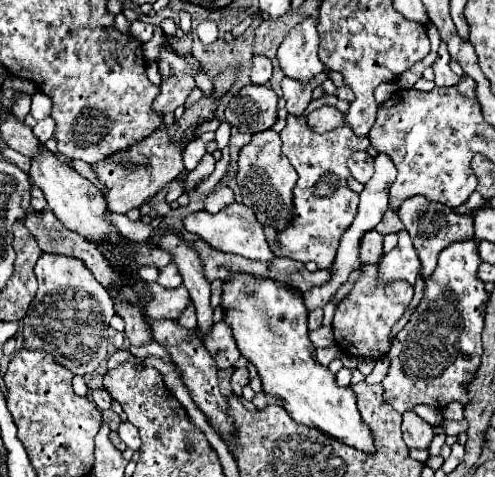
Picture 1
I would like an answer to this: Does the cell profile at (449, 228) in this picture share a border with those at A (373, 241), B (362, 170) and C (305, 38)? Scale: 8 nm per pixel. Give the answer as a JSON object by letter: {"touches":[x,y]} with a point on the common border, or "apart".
{"A":"apart","B":"apart","C":"apart"}

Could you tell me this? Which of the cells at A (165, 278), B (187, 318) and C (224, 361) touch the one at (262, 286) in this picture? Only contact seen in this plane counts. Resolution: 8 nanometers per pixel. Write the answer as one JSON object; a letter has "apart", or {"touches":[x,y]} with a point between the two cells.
{"A":"apart","B":"apart","C":{"touches":[233,336]}}

